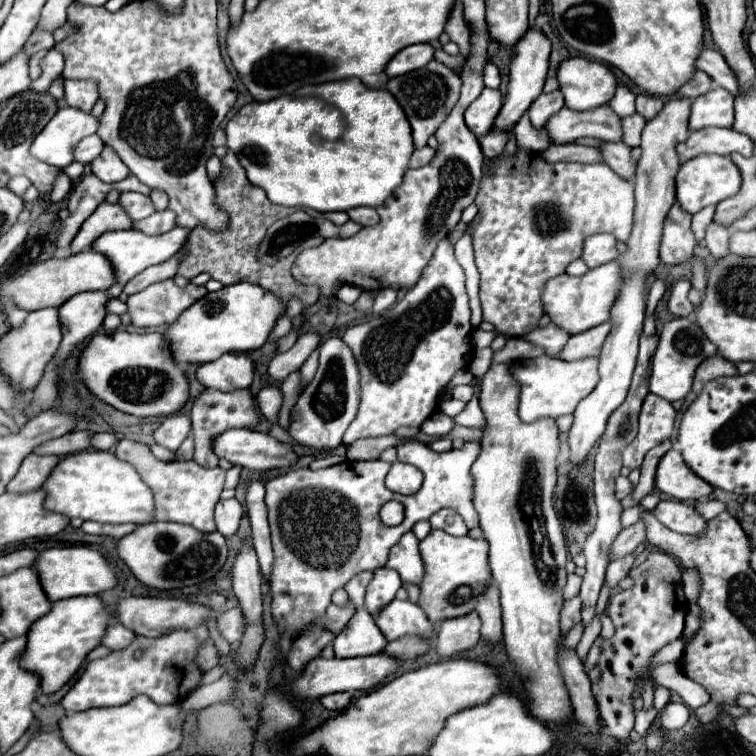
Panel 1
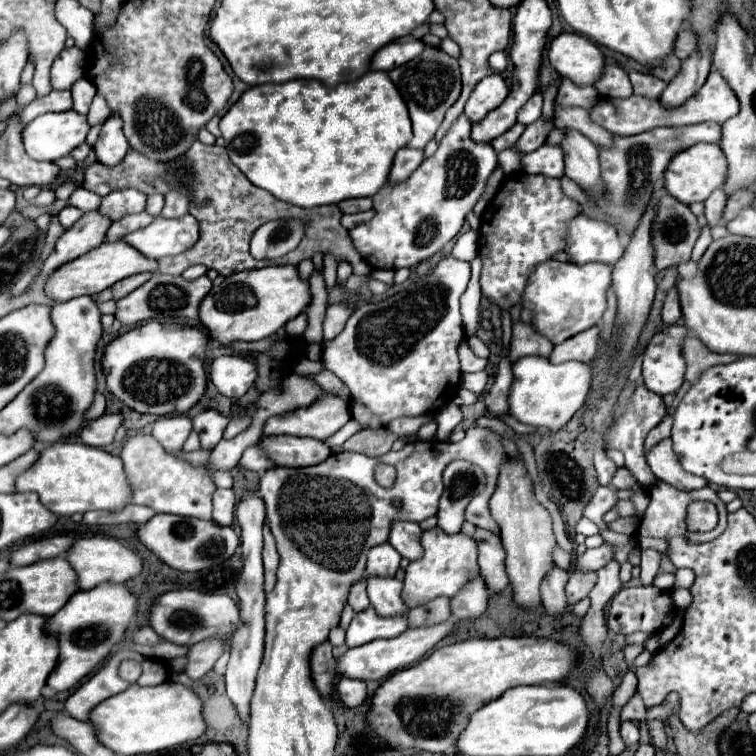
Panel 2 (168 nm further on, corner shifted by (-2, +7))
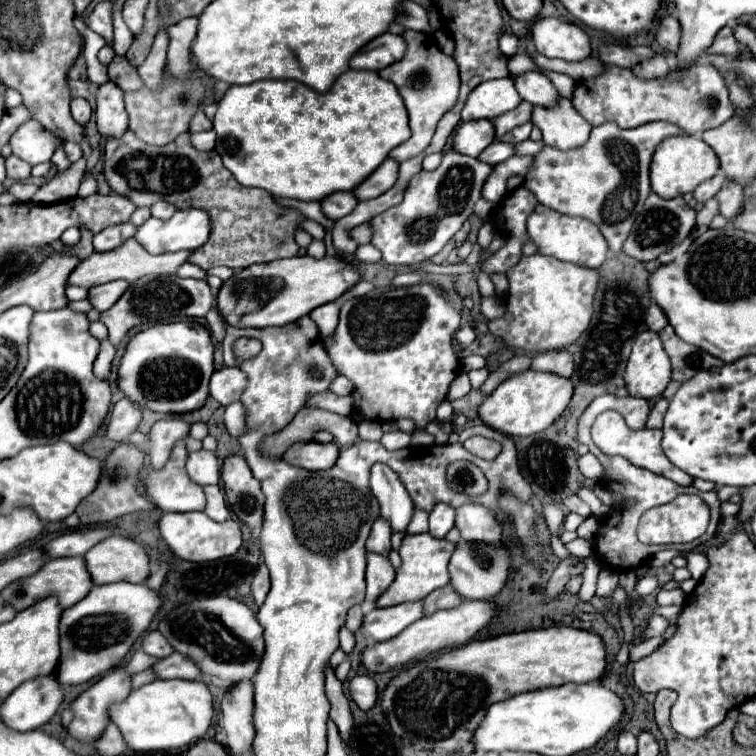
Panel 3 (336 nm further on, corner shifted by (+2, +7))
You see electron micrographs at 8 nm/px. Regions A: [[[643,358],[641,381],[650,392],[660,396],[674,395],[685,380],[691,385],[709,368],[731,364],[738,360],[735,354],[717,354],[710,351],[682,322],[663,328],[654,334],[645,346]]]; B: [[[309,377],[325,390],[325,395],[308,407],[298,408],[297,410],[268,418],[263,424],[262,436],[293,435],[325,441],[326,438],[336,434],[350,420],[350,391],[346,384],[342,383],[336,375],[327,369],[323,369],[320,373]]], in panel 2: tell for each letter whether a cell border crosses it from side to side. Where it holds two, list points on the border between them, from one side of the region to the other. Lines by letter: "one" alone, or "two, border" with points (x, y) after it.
A: two, border (690, 332), (682, 339), (680, 345), (680, 352), (685, 364), (683, 373), (685, 379)
B: two, border (325, 393), (329, 392), (348, 402)

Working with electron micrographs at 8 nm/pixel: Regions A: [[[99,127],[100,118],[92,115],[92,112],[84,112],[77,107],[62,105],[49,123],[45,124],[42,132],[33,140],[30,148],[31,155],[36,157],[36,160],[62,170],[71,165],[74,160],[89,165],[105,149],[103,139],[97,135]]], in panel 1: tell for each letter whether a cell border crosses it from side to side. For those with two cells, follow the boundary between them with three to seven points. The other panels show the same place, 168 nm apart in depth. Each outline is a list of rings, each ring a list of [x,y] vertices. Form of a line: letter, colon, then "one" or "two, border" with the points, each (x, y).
A: two, border (96, 134), (85, 136), (75, 146), (73, 151), (74, 159)

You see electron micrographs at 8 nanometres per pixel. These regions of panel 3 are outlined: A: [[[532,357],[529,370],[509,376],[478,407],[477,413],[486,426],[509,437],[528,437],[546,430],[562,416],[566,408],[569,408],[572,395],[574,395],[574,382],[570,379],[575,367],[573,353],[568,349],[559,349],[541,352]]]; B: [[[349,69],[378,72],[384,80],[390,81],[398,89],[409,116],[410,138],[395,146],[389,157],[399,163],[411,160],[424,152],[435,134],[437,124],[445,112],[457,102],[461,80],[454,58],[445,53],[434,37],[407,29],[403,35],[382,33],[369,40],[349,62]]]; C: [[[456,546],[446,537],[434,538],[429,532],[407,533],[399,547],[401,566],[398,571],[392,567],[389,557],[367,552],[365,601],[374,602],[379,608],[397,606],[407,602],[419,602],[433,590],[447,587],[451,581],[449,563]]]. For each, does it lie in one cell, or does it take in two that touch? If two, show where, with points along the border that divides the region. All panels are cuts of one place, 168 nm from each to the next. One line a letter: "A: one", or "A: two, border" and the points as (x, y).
A: two, border (530, 369), (551, 371), (569, 377)
B: two, border (403, 35), (406, 42), (406, 49), (403, 55), (377, 71)
C: two, border (396, 571), (394, 579), (374, 602)

